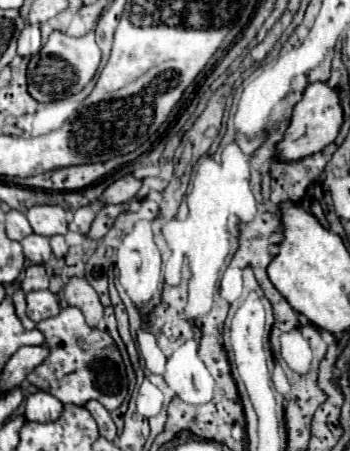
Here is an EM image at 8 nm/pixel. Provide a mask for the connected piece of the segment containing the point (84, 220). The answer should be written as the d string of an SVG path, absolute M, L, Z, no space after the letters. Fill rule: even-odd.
M79 207L73 211L73 221L69 223L69 229L81 235L87 235L93 219L95 219L95 213L91 207Z

